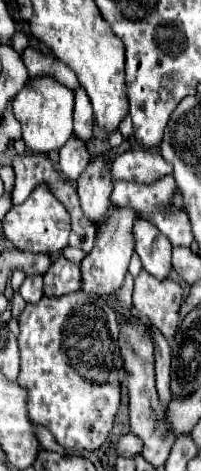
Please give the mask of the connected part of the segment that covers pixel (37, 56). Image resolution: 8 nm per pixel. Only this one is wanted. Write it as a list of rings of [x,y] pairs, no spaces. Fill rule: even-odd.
[[[28,47],[24,49],[22,53],[22,59],[24,59],[24,65],[28,69],[28,77],[34,79],[34,77],[44,77],[44,75],[50,75],[54,77],[58,83],[66,85],[68,89],[74,89],[78,85],[78,79],[76,75],[58,59],[54,59],[52,55],[48,53],[42,53],[40,47]]]

